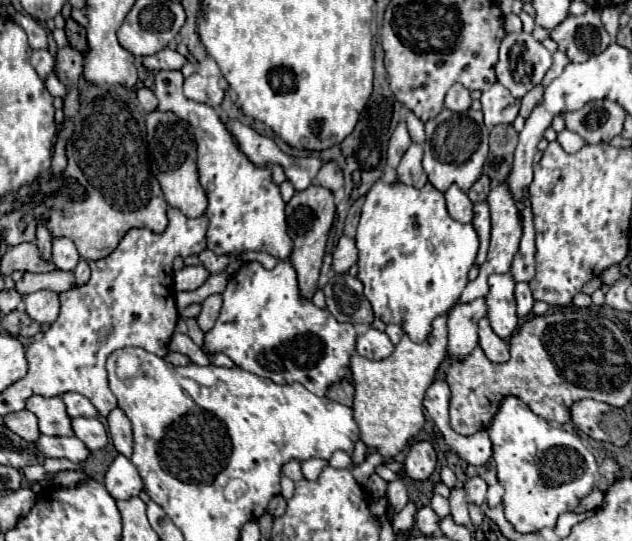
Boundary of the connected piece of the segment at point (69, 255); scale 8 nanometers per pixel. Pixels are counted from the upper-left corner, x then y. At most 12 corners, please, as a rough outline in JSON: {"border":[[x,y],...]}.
{"border":[[71,239],[53,241],[53,265],[73,271],[79,261]]}

